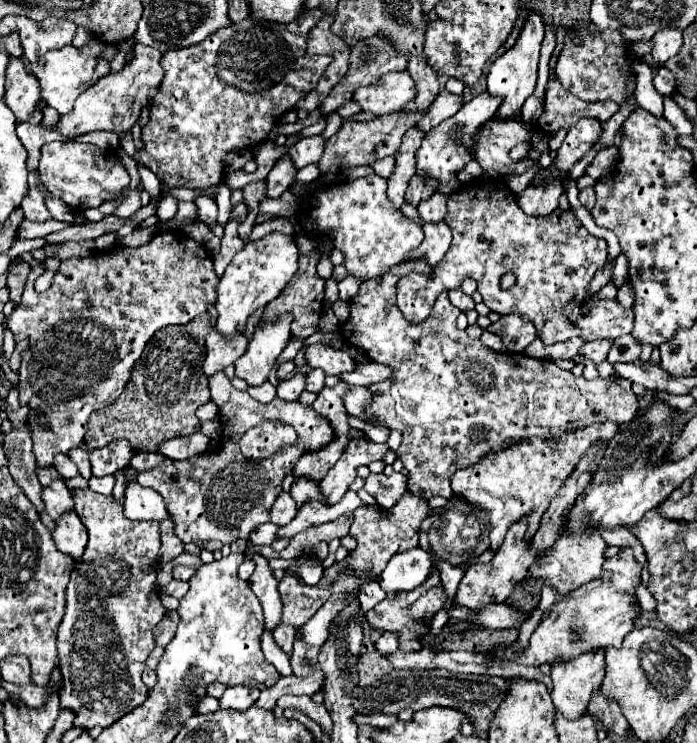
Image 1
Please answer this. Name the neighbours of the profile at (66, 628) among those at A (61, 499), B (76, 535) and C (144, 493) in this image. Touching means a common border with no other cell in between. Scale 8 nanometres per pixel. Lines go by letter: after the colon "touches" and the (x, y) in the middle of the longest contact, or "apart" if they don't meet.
A: touches (73, 500)
B: touches (87, 535)
C: touches (135, 519)

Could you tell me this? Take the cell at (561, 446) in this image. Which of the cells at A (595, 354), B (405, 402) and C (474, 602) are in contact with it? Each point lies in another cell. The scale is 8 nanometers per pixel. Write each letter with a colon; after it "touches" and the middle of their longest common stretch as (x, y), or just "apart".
A: apart
B: touches (527, 440)
C: touches (511, 527)

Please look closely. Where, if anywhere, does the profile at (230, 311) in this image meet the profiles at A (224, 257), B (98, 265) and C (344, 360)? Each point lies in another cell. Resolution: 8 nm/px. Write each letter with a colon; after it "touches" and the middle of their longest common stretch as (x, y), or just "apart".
A: touches (232, 259)
B: touches (216, 291)
C: apart

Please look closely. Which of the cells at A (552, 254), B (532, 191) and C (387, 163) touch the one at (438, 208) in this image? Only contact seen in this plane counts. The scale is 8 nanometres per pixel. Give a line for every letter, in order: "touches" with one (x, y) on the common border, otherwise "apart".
A: touches (446, 207)
B: apart
C: apart

